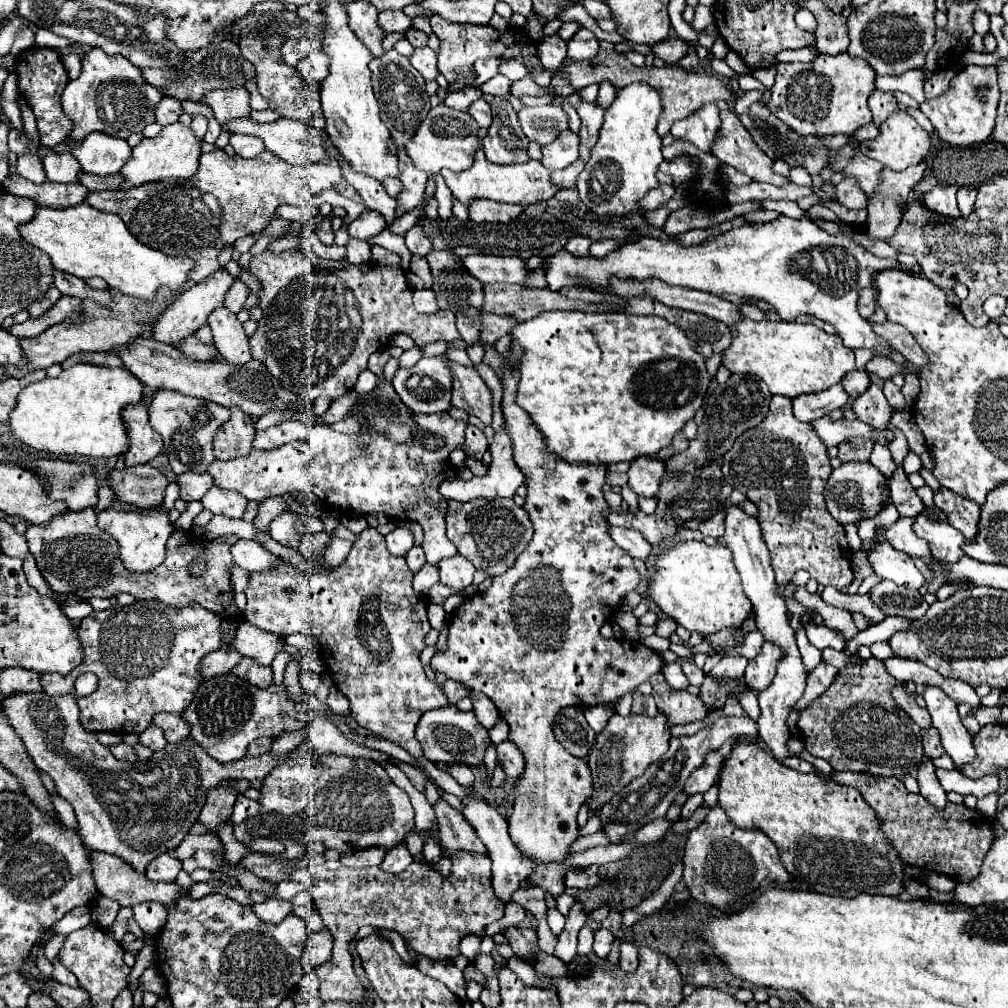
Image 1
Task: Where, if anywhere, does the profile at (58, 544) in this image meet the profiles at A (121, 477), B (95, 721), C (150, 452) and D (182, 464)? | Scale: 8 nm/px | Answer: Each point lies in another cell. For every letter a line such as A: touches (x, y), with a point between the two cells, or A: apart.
A: apart
B: touches (184, 606)
C: apart
D: apart

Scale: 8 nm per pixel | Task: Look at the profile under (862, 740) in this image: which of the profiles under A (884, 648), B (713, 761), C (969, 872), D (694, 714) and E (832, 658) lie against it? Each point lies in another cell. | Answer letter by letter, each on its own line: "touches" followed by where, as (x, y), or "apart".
A: touches (878, 659)
B: apart
C: touches (879, 776)
D: apart
E: touches (849, 663)

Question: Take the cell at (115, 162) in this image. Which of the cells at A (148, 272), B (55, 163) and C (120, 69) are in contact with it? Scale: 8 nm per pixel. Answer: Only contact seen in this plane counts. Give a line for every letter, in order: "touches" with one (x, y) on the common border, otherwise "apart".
A: apart
B: touches (77, 160)
C: touches (100, 133)

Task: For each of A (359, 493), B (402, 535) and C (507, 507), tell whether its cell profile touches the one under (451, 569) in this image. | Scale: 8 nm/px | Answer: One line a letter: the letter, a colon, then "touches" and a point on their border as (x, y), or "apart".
A: touches (447, 557)
B: apart
C: touches (467, 559)

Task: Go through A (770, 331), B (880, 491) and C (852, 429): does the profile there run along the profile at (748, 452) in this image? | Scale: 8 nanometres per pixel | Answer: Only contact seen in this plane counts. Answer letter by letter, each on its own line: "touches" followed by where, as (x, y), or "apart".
A: touches (782, 395)
B: touches (826, 504)
C: touches (818, 435)

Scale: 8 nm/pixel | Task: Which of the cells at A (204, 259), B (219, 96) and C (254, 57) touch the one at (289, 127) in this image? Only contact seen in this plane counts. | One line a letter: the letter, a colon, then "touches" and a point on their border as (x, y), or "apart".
A: touches (295, 164)
B: touches (236, 119)
C: touches (303, 122)

